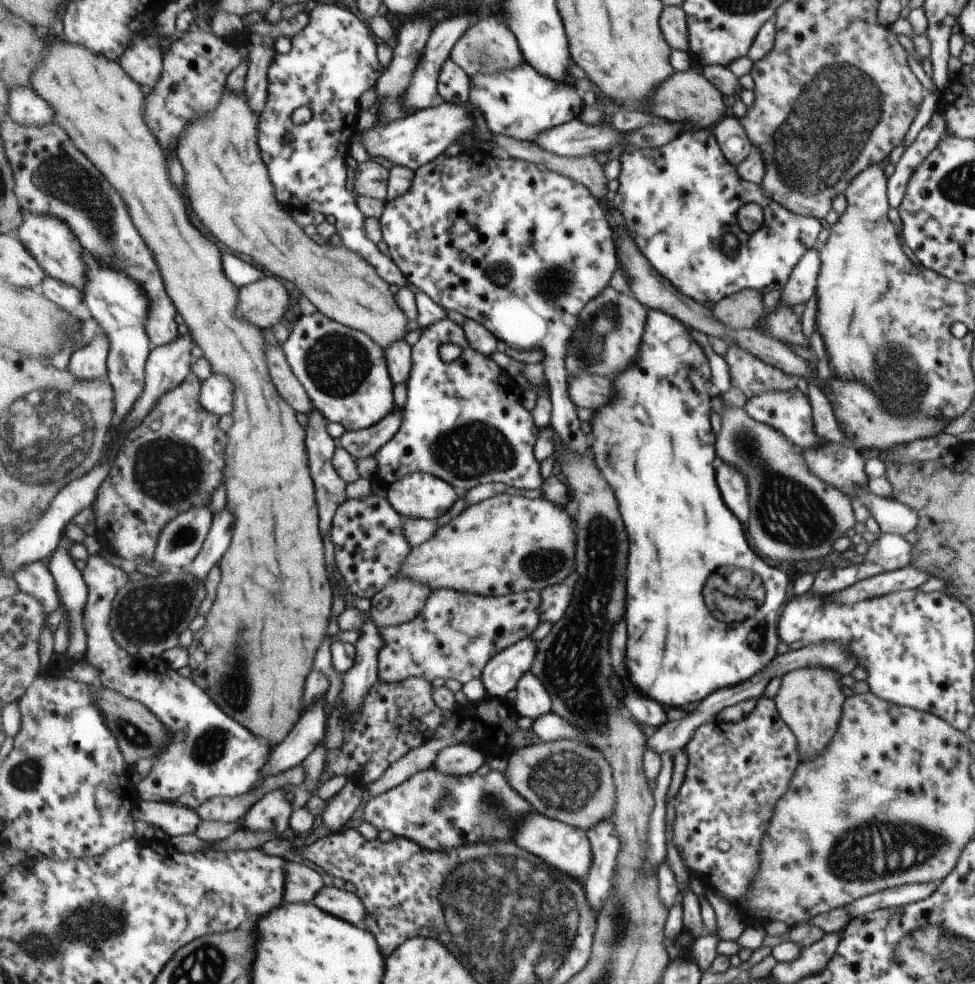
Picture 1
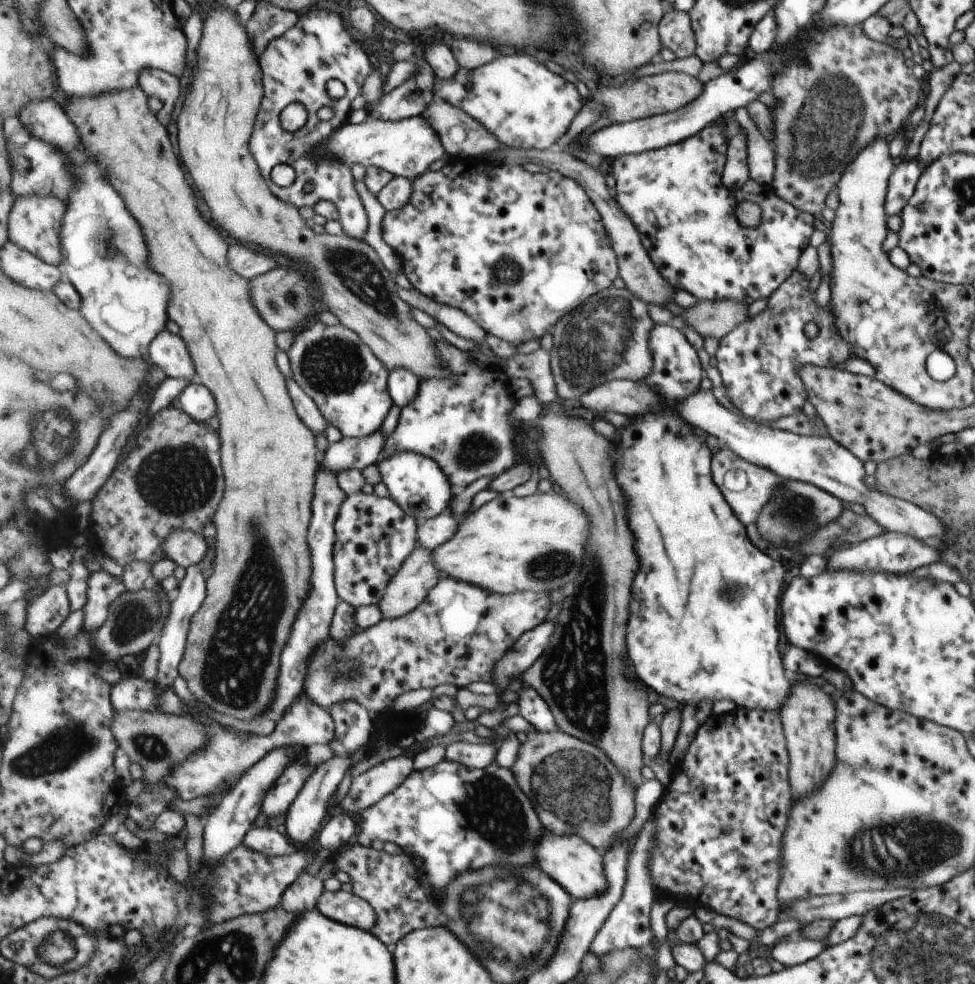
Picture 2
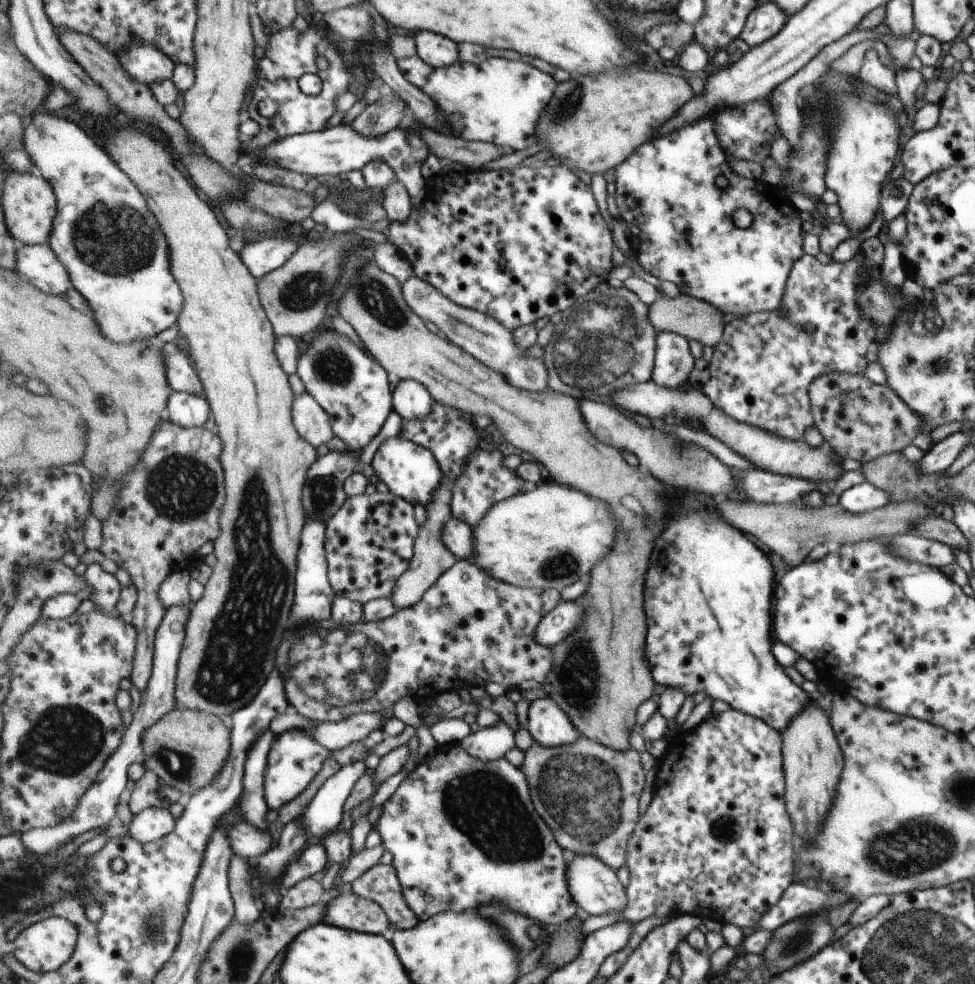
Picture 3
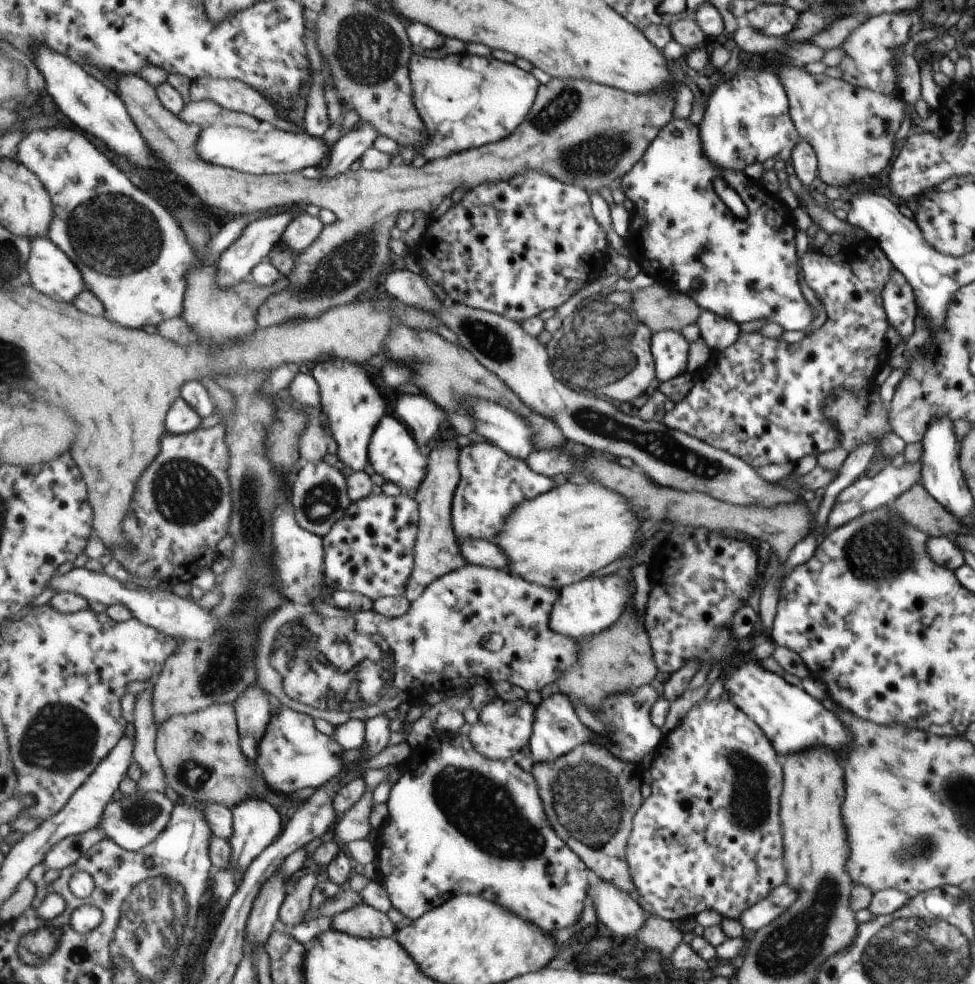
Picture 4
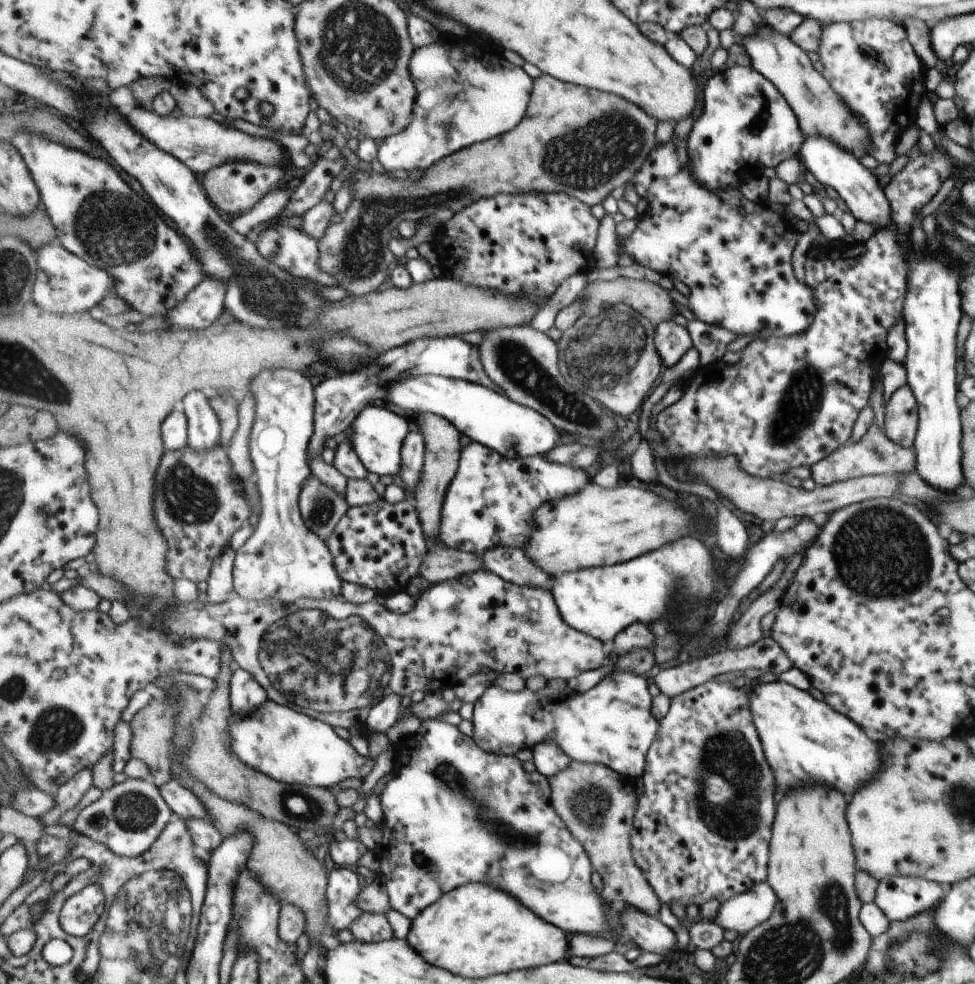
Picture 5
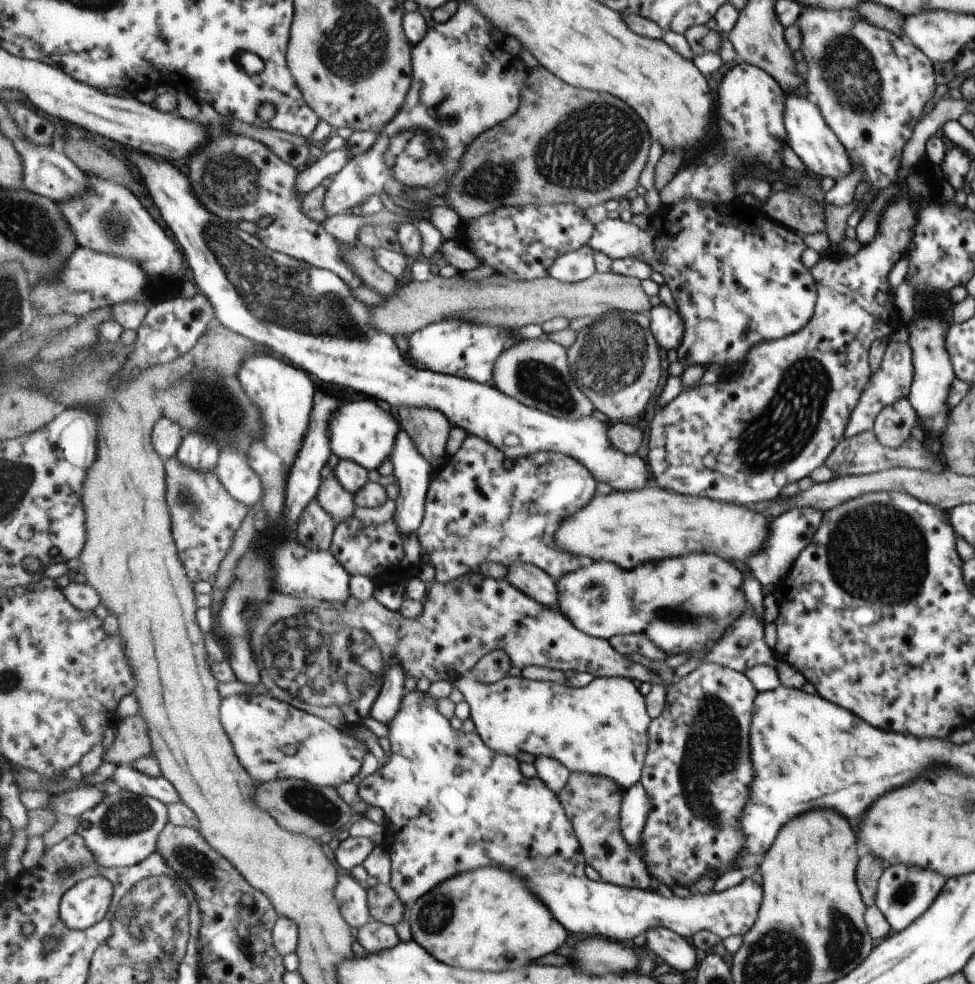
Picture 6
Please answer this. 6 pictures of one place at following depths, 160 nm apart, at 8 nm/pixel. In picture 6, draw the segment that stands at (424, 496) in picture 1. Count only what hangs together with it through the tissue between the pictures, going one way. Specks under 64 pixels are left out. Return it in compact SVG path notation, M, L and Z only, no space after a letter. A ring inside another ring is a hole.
M355 400L341 406L332 418L330 443L332 452L340 459L351 459L368 471L377 470L385 460L390 460L396 440L403 428L396 411L383 410L384 404L373 400Z

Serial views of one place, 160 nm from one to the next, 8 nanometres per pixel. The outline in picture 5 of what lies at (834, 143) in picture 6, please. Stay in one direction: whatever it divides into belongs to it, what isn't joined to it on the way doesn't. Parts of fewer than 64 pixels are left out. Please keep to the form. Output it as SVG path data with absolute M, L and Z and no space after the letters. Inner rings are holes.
M805 137L798 150L798 158L819 184L831 186L837 192L856 221L870 224L875 228L875 232L890 227L890 202L879 185L880 178L877 178L871 169L863 167L857 157L844 151L830 139Z

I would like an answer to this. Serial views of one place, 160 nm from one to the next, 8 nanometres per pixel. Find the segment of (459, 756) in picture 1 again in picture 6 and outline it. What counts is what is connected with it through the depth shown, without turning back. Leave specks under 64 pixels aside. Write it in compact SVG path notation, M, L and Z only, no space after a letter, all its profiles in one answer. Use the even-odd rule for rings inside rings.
M469 674L461 677L454 686L469 703L475 732L497 753L515 756L519 752L528 752L535 757L551 755L563 762L571 772L612 778L625 791L640 780L648 750L647 724L650 724L650 715L645 712L646 702L643 702L643 696L639 694L637 683L632 678L599 677L584 687L574 688L568 683L531 681L509 675L493 684L483 684Z

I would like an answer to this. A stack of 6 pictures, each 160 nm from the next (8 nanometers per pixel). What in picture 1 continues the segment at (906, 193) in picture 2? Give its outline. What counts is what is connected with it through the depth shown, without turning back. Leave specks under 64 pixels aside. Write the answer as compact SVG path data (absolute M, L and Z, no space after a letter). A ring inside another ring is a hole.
M934 112L927 124L919 131L915 141L904 148L894 171L888 180L888 201L894 209L901 202L905 185L914 168L935 148L940 136L945 134L946 122L944 114Z

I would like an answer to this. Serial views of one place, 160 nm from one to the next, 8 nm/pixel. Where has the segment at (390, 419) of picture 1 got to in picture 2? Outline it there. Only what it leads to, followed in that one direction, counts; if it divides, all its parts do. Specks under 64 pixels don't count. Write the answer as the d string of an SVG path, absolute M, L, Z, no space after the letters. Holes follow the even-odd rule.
M381 430L362 437L343 436L340 441L328 446L321 463L337 474L348 468L363 470L381 460L387 439Z

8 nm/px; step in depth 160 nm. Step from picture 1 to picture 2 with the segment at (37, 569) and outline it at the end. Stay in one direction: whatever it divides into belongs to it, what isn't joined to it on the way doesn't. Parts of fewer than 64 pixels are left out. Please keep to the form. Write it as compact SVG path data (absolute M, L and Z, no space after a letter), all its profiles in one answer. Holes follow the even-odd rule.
M63 584L50 585L43 593L28 601L25 629L35 638L48 637L59 630L71 610Z

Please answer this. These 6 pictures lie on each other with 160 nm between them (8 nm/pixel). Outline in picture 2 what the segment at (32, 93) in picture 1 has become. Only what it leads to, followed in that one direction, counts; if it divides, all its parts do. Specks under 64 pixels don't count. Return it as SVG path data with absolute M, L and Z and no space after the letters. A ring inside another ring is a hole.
M55 98L27 103L18 117L31 134L68 154L72 162L69 169L78 178L78 185L65 199L68 212L61 231L64 252L61 269L81 295L81 312L89 318L89 324L117 350L117 354L123 358L149 360L153 340L167 326L171 288L163 276L147 266L149 252L139 222L131 216L117 190L113 190L113 186L105 180L103 168L83 152L75 124Z

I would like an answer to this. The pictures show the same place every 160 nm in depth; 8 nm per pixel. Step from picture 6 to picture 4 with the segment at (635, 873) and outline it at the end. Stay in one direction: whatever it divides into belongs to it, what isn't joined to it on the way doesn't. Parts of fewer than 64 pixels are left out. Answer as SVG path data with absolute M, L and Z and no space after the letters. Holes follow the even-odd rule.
M583 743L560 759L534 762L531 773L538 782L548 819L557 834L576 851L579 858L592 870L594 877L612 882L636 899L637 887L633 882L627 857L635 816L641 804L637 788L637 763L623 760L601 745ZM647 916L644 924L637 931L636 939L645 948L659 951L664 962L669 962L671 952L681 942L682 932L677 928L676 922L669 922L659 917Z

